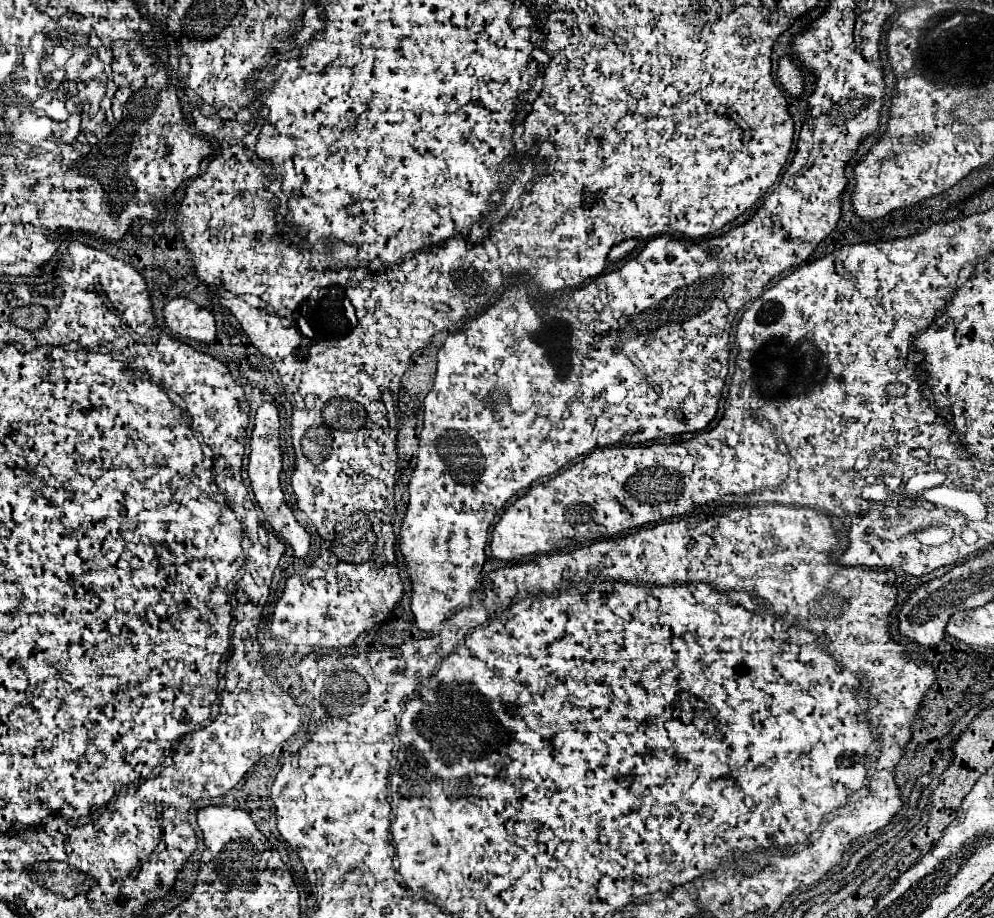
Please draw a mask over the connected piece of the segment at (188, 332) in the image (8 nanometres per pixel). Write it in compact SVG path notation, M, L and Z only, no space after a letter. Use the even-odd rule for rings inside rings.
M173 299L165 305L165 325L181 339L213 341L215 339L215 319L205 307L199 307L189 299Z

